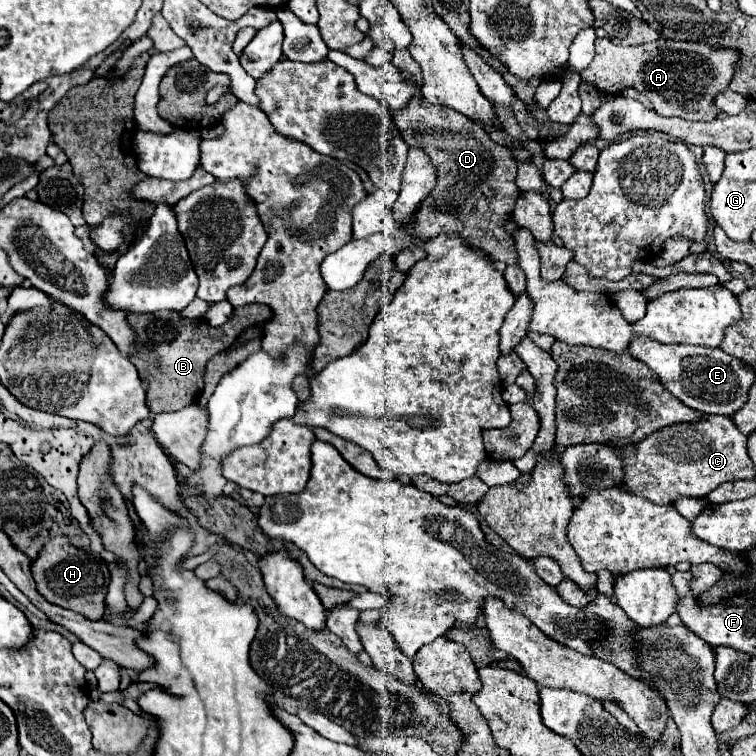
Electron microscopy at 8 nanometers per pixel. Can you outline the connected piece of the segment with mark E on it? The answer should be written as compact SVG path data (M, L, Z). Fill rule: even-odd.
M634 338L630 342L628 352L650 366L660 382L670 390L678 400L686 406L696 408L700 412L736 414L748 400L748 390L754 382L754 370L746 366L742 360L736 360L722 352L720 348L704 348L704 346L686 346L686 344L660 344L650 338Z

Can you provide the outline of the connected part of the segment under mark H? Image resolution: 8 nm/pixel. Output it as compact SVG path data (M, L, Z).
M52 538L42 554L32 562L32 574L38 592L52 604L74 610L90 620L102 620L106 612L106 592L110 584L110 570L102 558L92 556L88 550L74 548L68 538Z

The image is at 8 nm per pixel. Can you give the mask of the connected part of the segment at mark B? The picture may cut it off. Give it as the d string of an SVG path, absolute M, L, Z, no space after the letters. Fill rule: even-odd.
M248 304L234 308L232 318L220 326L214 328L206 320L188 320L182 318L178 312L162 310L158 314L128 314L130 326L138 334L138 342L146 346L148 350L156 352L156 360L144 360L140 356L130 356L130 362L138 368L140 378L148 392L148 408L152 412L174 412L182 410L190 404L196 404L200 392L202 392L202 378L206 372L206 364L212 356L218 352L228 350L238 334L254 324L268 322L272 318L272 310L266 304Z

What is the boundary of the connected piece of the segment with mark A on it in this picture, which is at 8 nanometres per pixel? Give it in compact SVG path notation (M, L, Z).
M596 38L596 56L580 76L586 82L594 82L602 92L614 96L620 94L624 86L634 86L652 102L660 116L708 122L720 114L714 106L714 96L730 86L738 60L740 54L736 48L712 48L704 42L658 38L656 42L640 46L618 46L608 38Z

